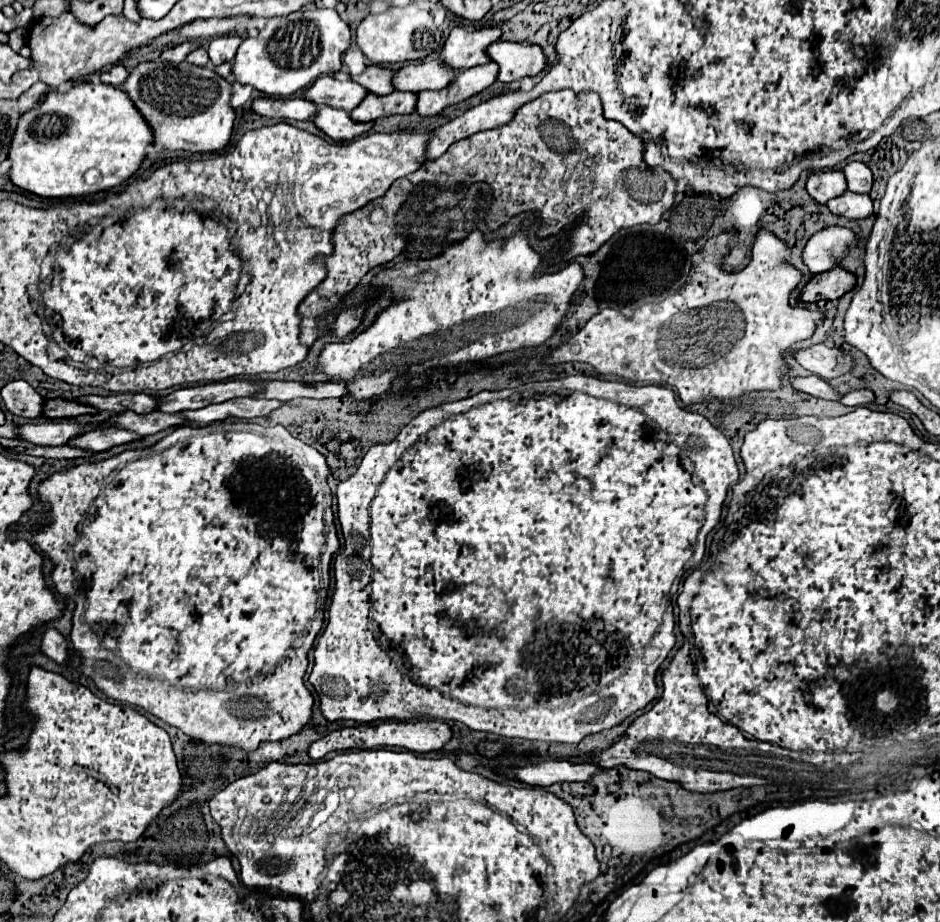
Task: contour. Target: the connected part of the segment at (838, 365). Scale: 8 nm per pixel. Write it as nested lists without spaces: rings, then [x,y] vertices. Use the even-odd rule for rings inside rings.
[[[815,344],[811,348],[799,350],[799,352],[795,352],[795,358],[799,360],[799,364],[805,370],[809,370],[811,374],[817,374],[825,380],[849,374],[855,366],[855,362],[849,354],[845,354],[839,348],[829,348],[825,344]]]

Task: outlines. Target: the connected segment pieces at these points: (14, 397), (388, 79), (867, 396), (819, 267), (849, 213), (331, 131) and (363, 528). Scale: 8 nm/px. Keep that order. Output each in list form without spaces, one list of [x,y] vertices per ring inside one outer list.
[[[13,380],[13,382],[5,384],[3,390],[1,390],[1,396],[3,396],[5,408],[11,414],[23,416],[23,418],[37,418],[37,416],[41,416],[43,398],[25,380]]]
[[[367,66],[367,70],[361,74],[361,76],[355,76],[353,80],[359,82],[361,86],[369,88],[371,94],[391,94],[395,88],[393,88],[393,70],[389,68],[383,68],[383,66]]]
[[[853,390],[841,398],[841,404],[847,404],[847,406],[865,406],[873,402],[875,402],[875,394],[871,390]]]
[[[827,226],[807,242],[803,250],[803,262],[813,274],[827,272],[841,264],[841,258],[847,256],[851,244],[855,242],[857,234],[851,228]]]
[[[843,192],[841,196],[829,200],[827,208],[837,216],[859,220],[859,218],[867,218],[873,214],[873,200],[869,198],[869,194]]]
[[[321,106],[313,122],[335,142],[349,142],[355,136],[369,132],[375,124],[375,122],[357,122],[351,118],[349,112],[343,112],[339,108],[329,108],[329,106]]]
[[[579,374],[567,378],[530,382],[516,388],[484,390],[469,398],[451,404],[441,404],[437,408],[421,412],[399,432],[399,436],[393,442],[371,446],[369,452],[363,456],[363,462],[357,468],[357,472],[347,480],[339,482],[337,486],[337,506],[339,506],[337,516],[341,522],[345,542],[335,556],[337,582],[335,582],[333,602],[329,608],[329,622],[315,644],[315,666],[309,676],[309,682],[315,686],[315,692],[319,694],[323,716],[329,722],[349,718],[363,724],[375,720],[393,720],[393,718],[405,722],[405,720],[417,720],[427,716],[435,720],[457,720],[473,730],[493,732],[507,738],[527,738],[527,740],[545,740],[545,742],[581,742],[589,734],[621,724],[627,716],[645,708],[655,698],[657,692],[655,674],[677,642],[673,607],[670,602],[671,586],[673,582],[677,582],[675,580],[677,576],[681,578],[683,572],[697,566],[703,560],[705,538],[719,524],[727,490],[737,480],[739,480],[739,468],[733,456],[733,448],[725,438],[725,434],[717,430],[705,416],[679,408],[675,400],[675,392],[665,386],[655,386],[655,384],[633,386],[625,382],[599,380],[593,376]]]

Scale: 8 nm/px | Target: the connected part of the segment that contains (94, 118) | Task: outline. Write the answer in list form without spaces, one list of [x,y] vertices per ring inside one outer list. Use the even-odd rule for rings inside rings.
[[[79,82],[65,94],[49,90],[43,104],[21,116],[9,150],[9,158],[13,162],[9,176],[15,186],[45,198],[95,194],[119,186],[127,178],[131,178],[145,162],[149,146],[153,146],[153,128],[121,86],[111,86],[103,82]],[[89,168],[97,168],[101,172],[103,178],[99,184],[89,186],[85,182],[83,176]]]

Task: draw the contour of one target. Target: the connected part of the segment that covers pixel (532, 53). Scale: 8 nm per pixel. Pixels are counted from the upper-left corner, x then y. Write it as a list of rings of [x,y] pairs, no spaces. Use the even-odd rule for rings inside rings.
[[[497,40],[489,46],[489,56],[499,64],[499,80],[513,82],[525,76],[537,76],[547,68],[547,56],[539,44]]]

